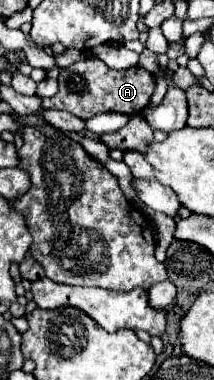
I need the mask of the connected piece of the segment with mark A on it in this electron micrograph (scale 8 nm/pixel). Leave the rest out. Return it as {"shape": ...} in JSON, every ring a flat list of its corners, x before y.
{"shape":[[97,57,81,59,69,67,61,69,57,81,59,81,57,95,51,99,43,99,43,107,45,109,63,109,63,111,77,115,79,119,89,119,93,115,107,113,107,111,115,111,115,113,123,113,123,115,137,115,149,105,149,99,155,91,155,77,151,73,147,73,145,69,131,67,125,71,117,71,117,69,107,67]]}

